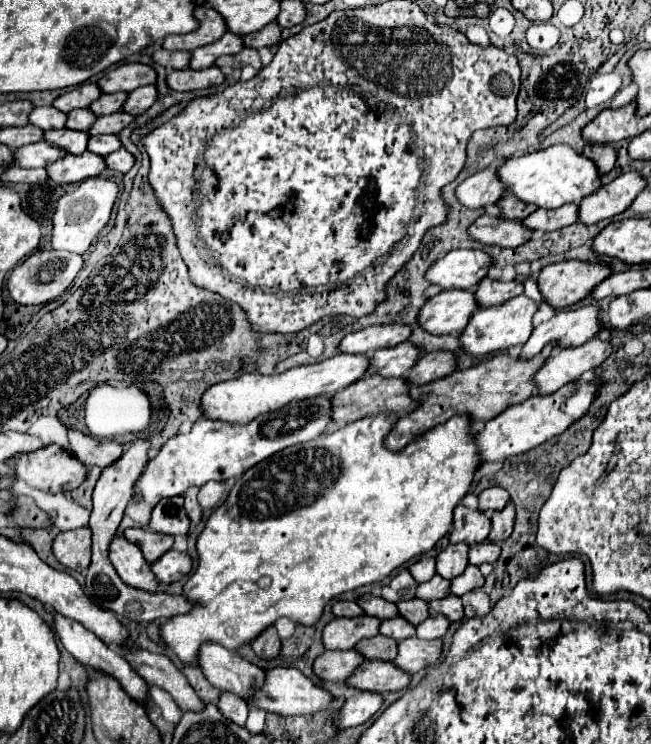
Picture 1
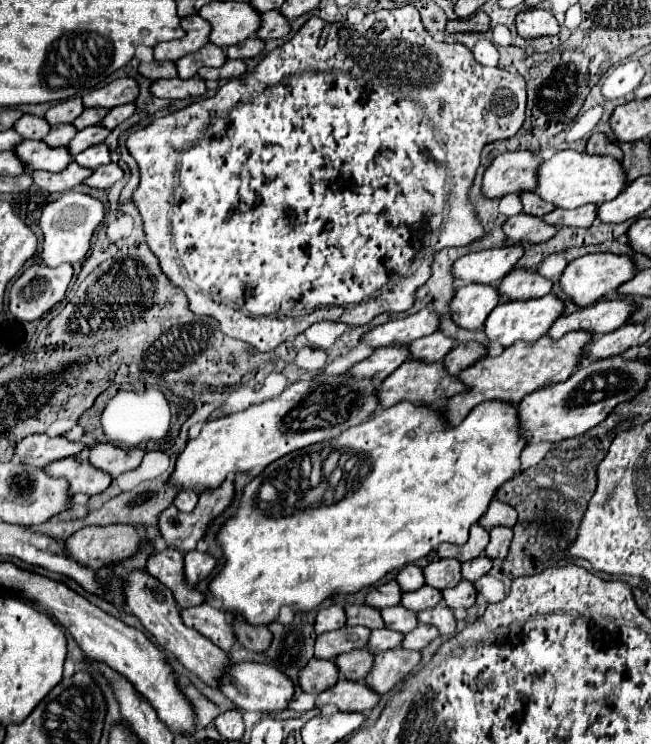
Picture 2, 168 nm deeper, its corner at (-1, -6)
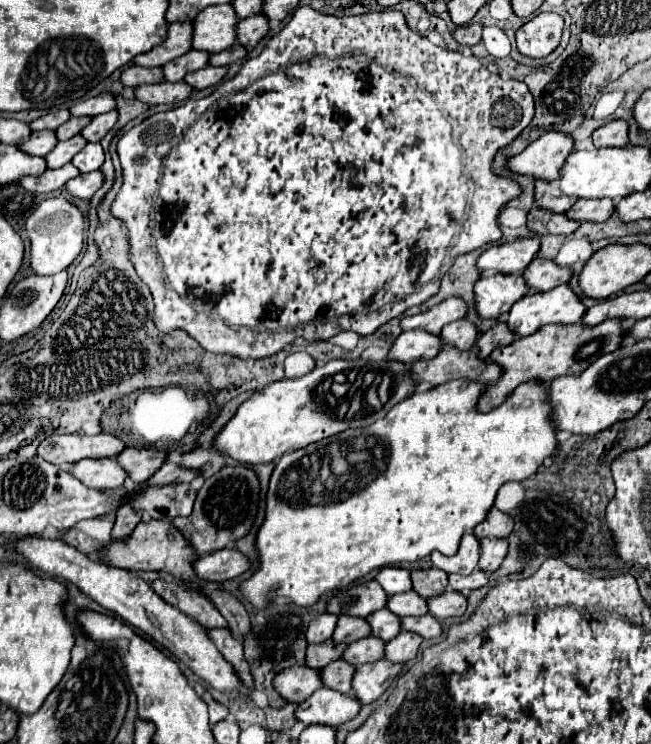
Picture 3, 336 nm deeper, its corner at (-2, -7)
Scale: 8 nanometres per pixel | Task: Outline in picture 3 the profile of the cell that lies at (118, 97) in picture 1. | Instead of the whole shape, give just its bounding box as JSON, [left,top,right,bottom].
[56,118,90,140]

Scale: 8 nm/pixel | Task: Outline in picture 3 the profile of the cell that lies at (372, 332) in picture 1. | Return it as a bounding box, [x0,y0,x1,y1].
[402,296,468,334]

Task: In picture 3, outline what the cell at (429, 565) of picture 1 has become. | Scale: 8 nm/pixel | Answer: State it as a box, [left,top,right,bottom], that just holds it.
[376,568,412,594]

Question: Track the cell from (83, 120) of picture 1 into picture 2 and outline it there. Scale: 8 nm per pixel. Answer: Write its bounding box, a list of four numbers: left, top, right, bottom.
[45,123,77,147]

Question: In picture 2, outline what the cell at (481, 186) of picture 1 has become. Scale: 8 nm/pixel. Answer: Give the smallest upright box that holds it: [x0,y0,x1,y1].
[481,151,539,199]

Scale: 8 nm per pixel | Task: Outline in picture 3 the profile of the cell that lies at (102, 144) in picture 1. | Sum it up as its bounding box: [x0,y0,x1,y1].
[72,142,104,172]

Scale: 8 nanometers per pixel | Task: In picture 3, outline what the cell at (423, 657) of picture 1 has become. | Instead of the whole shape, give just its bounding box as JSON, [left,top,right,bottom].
[352,658,404,706]

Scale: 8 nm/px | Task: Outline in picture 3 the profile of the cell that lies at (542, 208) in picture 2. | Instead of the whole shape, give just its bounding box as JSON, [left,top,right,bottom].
[536,180,578,212]

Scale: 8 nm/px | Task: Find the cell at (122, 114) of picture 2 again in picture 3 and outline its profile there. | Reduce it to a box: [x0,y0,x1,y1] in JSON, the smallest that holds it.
[80,110,118,142]

